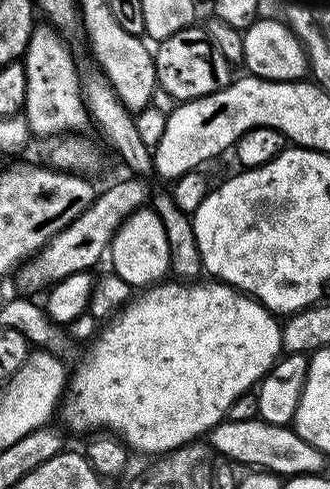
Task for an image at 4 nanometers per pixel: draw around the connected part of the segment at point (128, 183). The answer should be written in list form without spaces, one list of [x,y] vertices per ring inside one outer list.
[[[128,177],[122,183],[113,183],[105,192],[98,194],[86,211],[79,213],[71,225],[67,225],[49,244],[38,251],[32,259],[26,259],[19,268],[21,283],[29,291],[44,292],[50,285],[60,282],[80,271],[88,272],[93,266],[106,258],[110,250],[113,235],[121,227],[121,223],[137,208],[144,208],[147,203],[147,191],[140,178]]]

